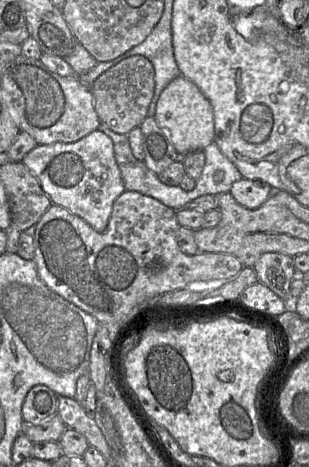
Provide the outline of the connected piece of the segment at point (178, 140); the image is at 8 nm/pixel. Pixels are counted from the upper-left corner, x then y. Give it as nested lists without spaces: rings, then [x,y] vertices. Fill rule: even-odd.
[[[179,75],[160,94],[155,116],[157,124],[167,132],[177,153],[186,155],[203,150],[215,139],[213,107],[201,90],[189,79]]]

